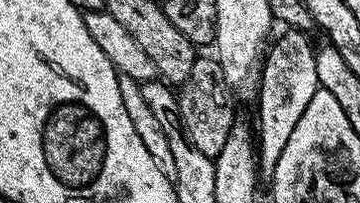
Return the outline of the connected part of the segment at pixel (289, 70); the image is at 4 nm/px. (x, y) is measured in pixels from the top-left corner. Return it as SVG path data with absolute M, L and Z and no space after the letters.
M287 28L282 35L267 48L260 67L256 100L258 99L258 131L256 127L256 160L259 174L263 180L270 180L275 173L276 164L280 161L280 154L288 145L296 124L300 121L301 114L308 107L308 102L320 89L321 79L316 73L315 46L311 45L310 37L300 30Z

